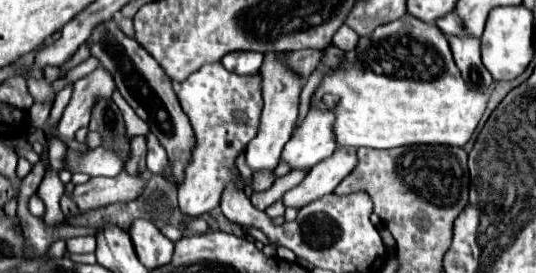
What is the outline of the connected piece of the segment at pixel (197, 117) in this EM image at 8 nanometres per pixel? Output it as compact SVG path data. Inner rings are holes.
M205 63L175 87L181 109L191 121L195 147L185 177L179 183L179 207L189 217L199 217L219 205L223 189L239 175L235 159L245 151L247 143L257 135L263 109L261 77L237 75L223 69L221 63Z

